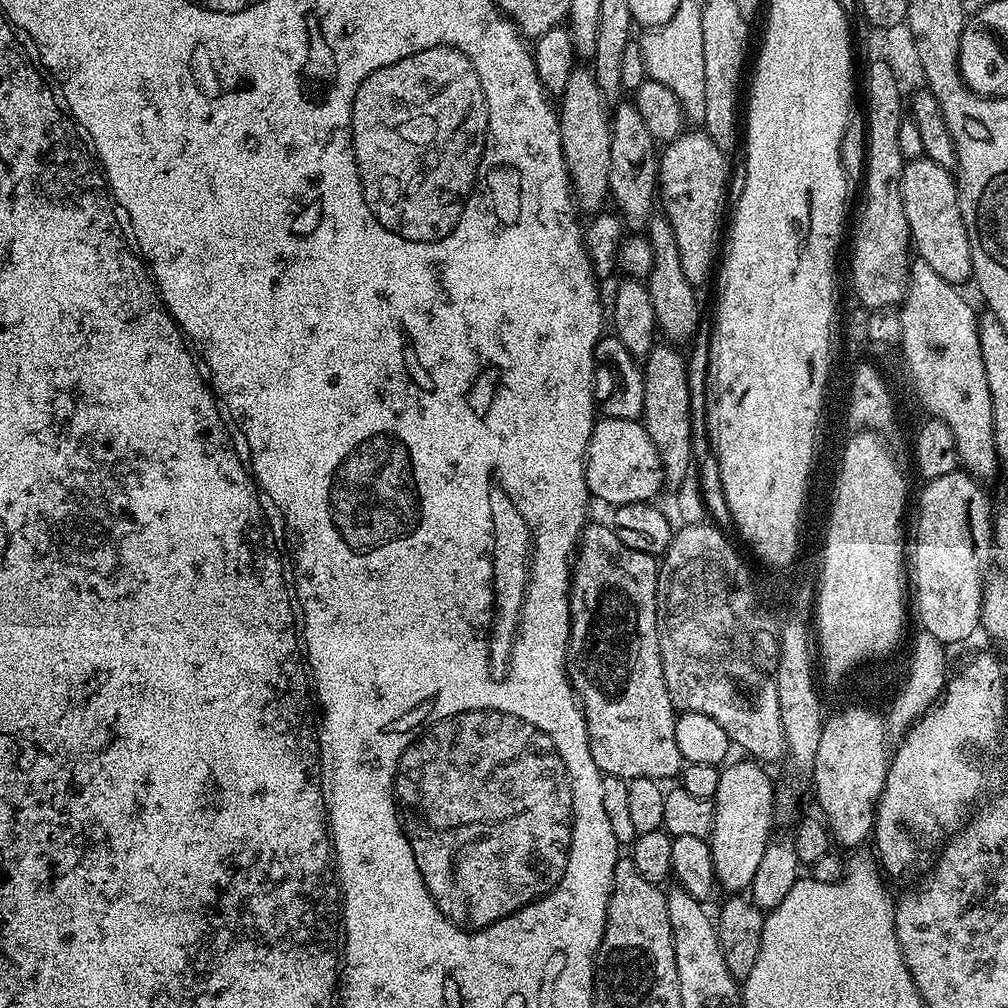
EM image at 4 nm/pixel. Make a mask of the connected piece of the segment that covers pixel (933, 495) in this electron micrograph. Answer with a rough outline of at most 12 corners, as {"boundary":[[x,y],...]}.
{"boundary":[[963,470],[920,492],[910,596],[952,646],[981,627],[994,508]]}

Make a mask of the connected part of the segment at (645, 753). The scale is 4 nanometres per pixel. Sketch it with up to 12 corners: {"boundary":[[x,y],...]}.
{"boundary":[[580,538],[566,671],[600,772],[684,761],[656,625],[657,557]]}

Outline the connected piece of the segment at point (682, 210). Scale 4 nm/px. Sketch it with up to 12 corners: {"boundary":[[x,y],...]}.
{"boundary":[[704,130],[658,156],[658,204],[701,286],[725,227],[729,157]]}

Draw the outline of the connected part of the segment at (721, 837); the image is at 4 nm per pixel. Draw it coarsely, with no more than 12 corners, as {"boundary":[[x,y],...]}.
{"boundary":[[757,761],[720,768],[716,882],[751,889],[774,835],[776,788]]}

